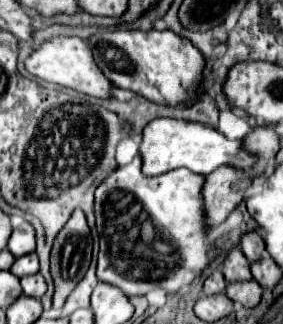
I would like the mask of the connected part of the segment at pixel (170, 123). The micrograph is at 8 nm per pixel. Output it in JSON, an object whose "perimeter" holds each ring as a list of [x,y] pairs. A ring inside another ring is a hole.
{"perimeter":[[[158,117],[144,127],[140,153],[142,153],[144,175],[160,175],[164,171],[172,171],[178,167],[186,167],[194,173],[206,175],[222,165],[234,169],[248,169],[254,167],[258,161],[256,155],[250,155],[244,149],[242,139],[228,139],[214,127],[186,119],[172,119],[172,117]]]}

